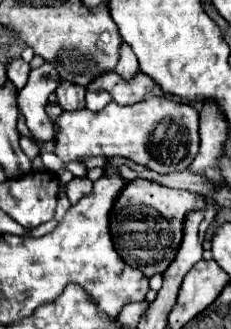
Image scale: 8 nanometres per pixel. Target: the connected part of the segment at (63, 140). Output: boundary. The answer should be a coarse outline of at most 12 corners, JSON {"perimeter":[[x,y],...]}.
{"perimeter":[[170,97],[56,119],[56,155],[118,155],[158,173],[196,155],[196,113]]}

